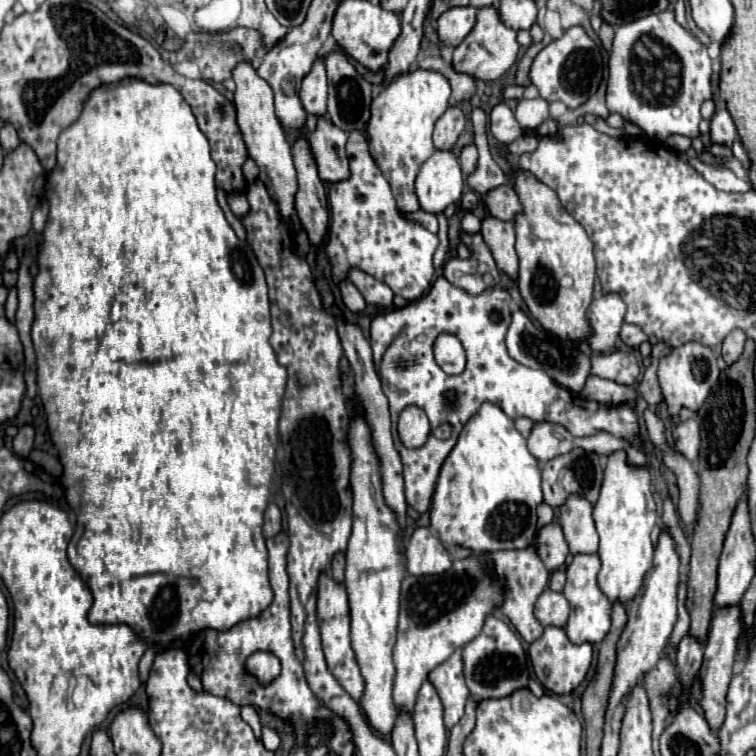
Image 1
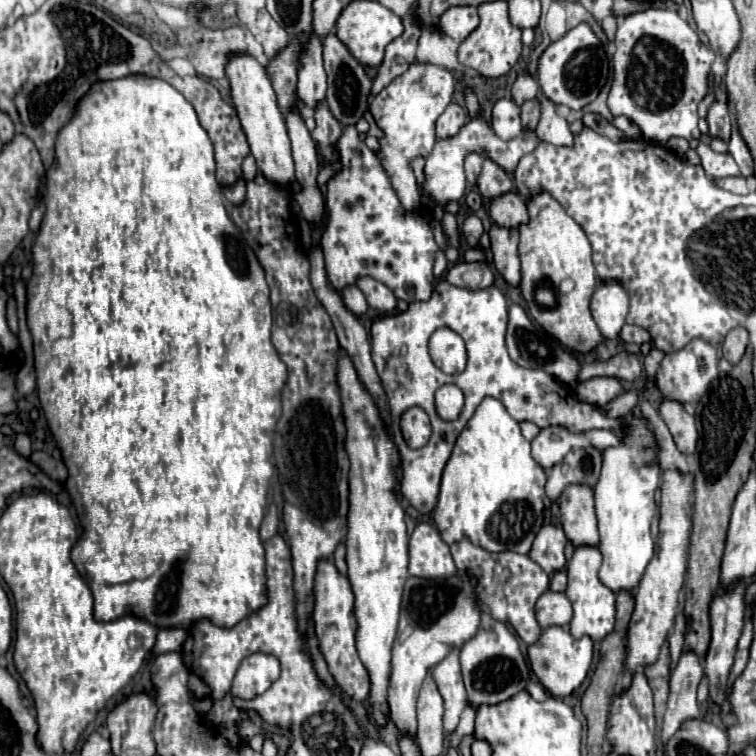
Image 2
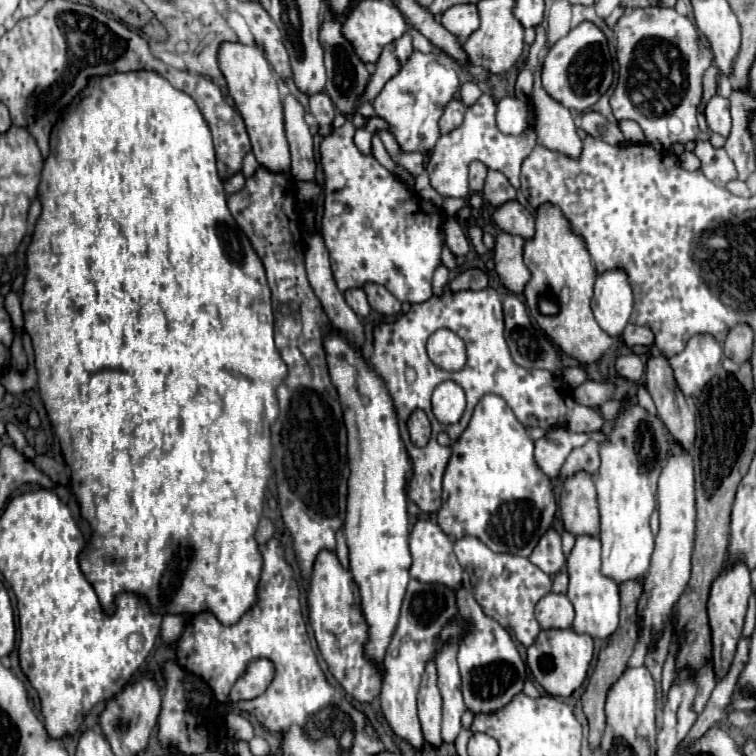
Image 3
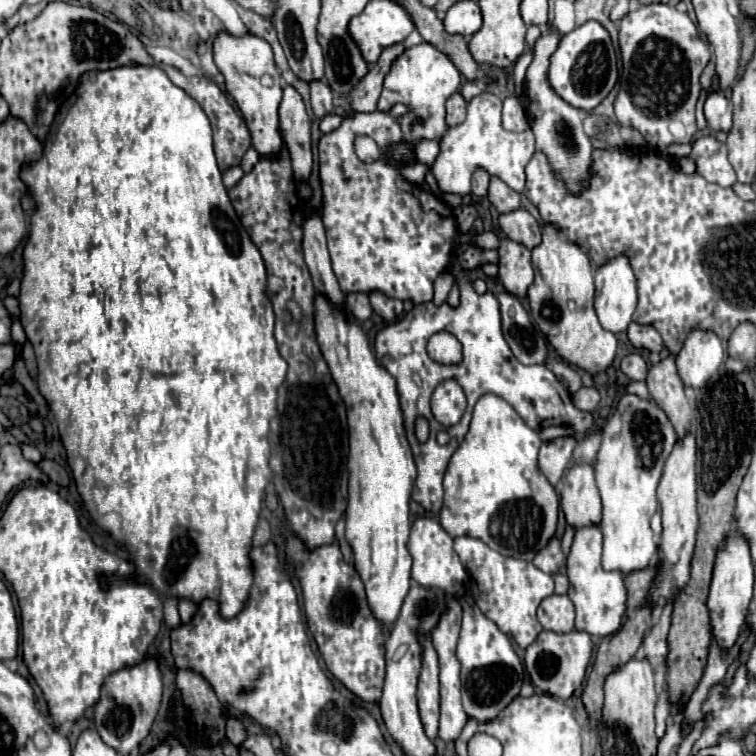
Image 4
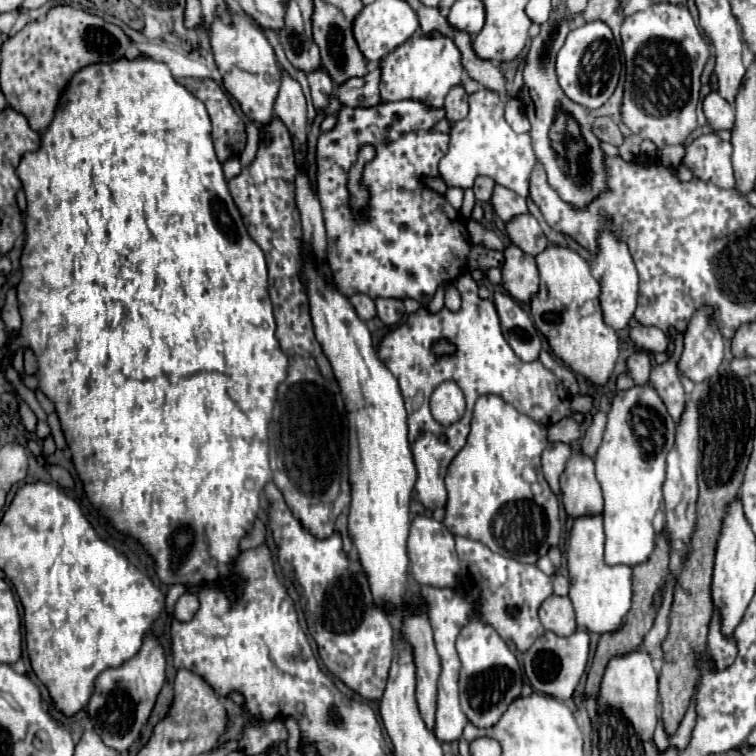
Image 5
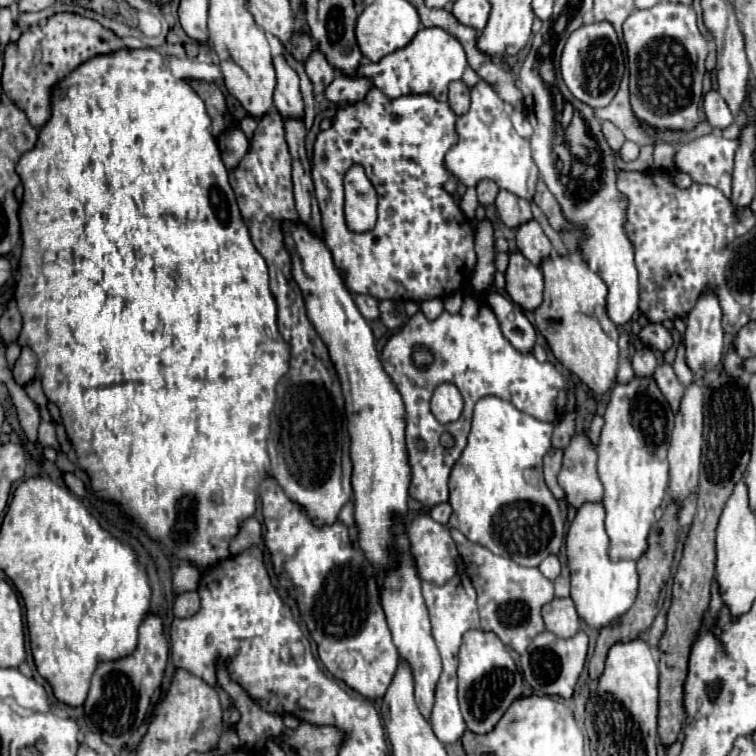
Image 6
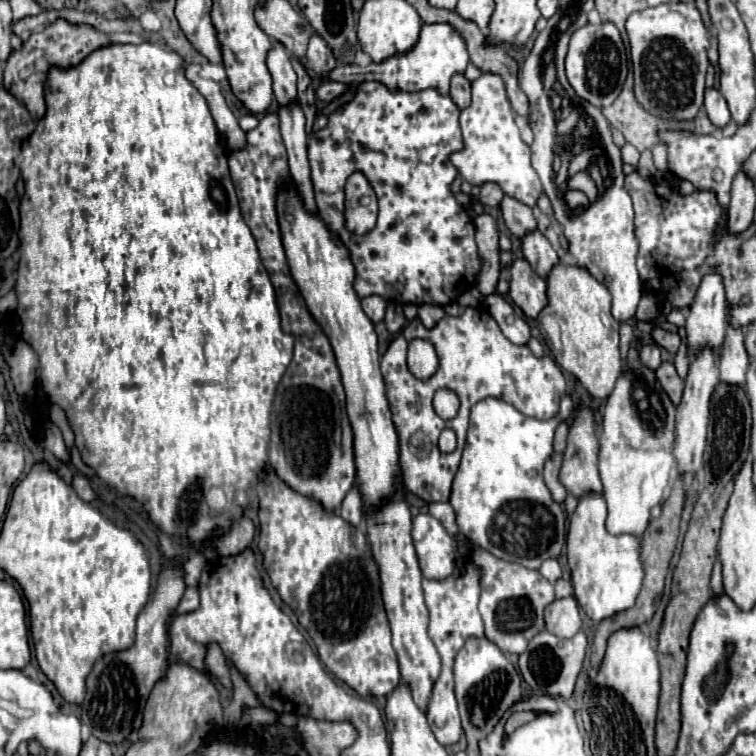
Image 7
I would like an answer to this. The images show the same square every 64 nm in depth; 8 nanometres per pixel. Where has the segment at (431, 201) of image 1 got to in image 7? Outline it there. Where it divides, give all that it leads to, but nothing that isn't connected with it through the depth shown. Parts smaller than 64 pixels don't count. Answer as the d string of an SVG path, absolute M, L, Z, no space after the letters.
M482 74L476 82L472 82L472 104L460 114L460 130L464 148L450 154L450 162L456 166L460 176L472 186L496 182L504 194L534 206L542 192L542 184L530 164L530 146L522 142L514 124L514 110L508 102L500 76Z

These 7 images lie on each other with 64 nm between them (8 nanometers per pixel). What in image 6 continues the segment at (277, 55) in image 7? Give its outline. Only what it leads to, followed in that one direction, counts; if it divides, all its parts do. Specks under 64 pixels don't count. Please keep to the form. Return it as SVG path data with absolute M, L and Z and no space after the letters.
M282 56L274 58L278 86L274 92L274 106L282 118L304 118L304 100L300 94L300 82L296 72L286 64Z

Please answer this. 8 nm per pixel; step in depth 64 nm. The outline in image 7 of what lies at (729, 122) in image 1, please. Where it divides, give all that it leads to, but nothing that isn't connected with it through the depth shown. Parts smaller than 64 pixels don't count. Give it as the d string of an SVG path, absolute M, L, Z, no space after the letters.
M708 88L704 94L704 108L706 114L710 118L710 122L718 128L724 128L732 118L730 118L730 110L726 106L726 100L722 98L722 94L716 88Z

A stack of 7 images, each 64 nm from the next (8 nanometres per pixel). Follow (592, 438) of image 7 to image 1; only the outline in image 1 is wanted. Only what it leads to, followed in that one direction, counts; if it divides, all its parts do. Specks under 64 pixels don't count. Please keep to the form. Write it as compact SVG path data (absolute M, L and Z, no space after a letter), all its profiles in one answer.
M570 496L560 508L560 526L572 554L594 554L598 532L592 520L592 504L582 496Z

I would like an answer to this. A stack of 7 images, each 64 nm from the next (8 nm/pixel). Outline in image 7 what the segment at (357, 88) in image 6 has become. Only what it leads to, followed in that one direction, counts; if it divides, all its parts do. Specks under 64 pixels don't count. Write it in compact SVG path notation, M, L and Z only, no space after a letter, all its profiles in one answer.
M330 80L330 82L324 82L324 84L320 84L320 86L316 88L316 96L318 96L320 100L324 100L324 102L330 102L330 100L342 96L346 90L348 90L348 84Z

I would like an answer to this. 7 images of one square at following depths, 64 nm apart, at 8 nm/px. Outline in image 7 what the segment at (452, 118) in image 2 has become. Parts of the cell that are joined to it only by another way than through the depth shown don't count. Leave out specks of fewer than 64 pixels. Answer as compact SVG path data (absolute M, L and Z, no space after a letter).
M456 74L450 82L450 98L458 106L458 110L464 110L470 106L470 82L462 76Z

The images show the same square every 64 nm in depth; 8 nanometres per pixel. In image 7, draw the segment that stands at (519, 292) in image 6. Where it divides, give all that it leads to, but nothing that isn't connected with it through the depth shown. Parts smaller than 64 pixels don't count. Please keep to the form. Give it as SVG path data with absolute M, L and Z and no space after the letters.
M518 258L510 266L508 296L528 318L536 318L542 306L546 306L546 280L524 258Z

